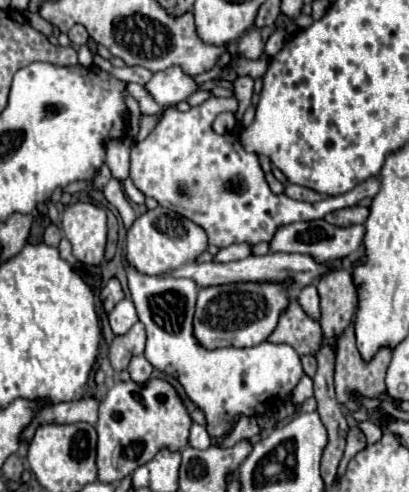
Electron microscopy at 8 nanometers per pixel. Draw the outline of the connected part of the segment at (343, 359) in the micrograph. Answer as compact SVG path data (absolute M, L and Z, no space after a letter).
M349 323L349 327L335 337L335 393L337 393L337 401L339 403L347 403L347 401L355 401L359 397L377 397L379 393L385 391L385 371L387 365L391 361L391 349L389 347L381 347L371 361L363 361L363 357L359 355L357 347L355 347L355 329L353 323Z

